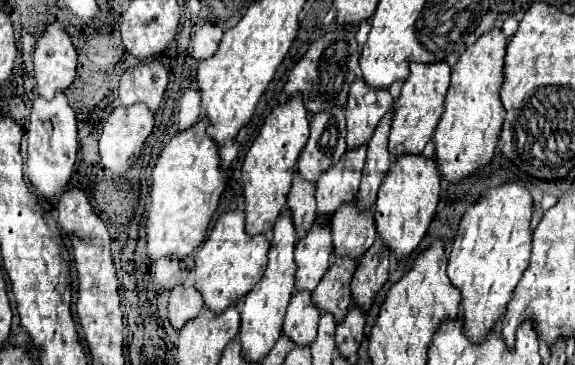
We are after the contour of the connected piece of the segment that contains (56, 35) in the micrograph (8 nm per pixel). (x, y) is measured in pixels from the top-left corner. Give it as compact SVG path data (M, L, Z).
M51 22L35 44L33 52L37 90L51 100L55 92L67 90L75 80L77 52L71 36L59 22Z

